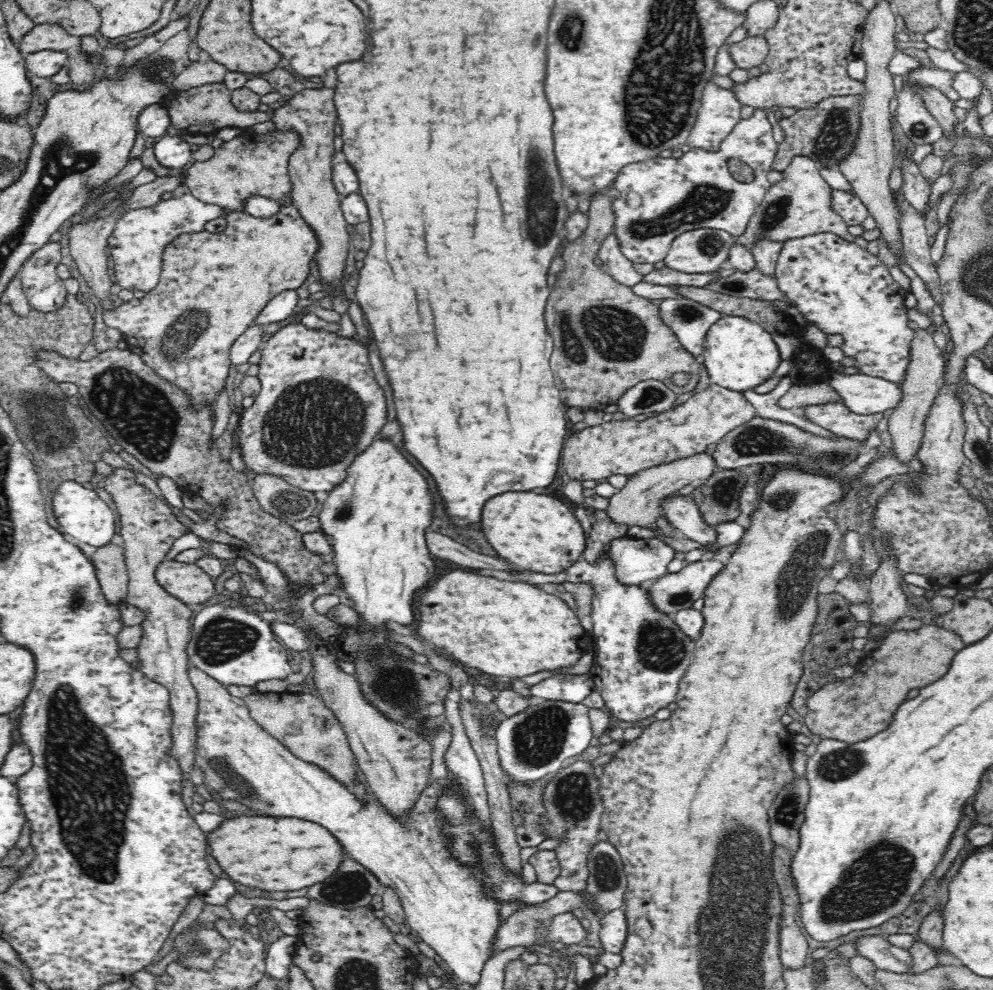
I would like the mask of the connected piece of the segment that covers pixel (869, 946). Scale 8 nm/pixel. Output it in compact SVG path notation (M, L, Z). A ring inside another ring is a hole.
M861 936L856 938L854 944L856 955L870 959L880 970L902 974L912 968L910 951L888 943L885 936Z

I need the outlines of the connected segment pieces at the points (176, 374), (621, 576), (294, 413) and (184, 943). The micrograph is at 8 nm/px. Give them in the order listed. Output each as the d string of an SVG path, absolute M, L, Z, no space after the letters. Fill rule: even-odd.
M283 204L280 212L268 218L255 217L244 212L231 212L226 214L226 228L222 232L210 233L204 229L200 232L184 233L177 236L172 242L169 242L162 253L162 264L159 283L156 288L149 290L141 299L133 298L127 303L114 308L114 310L104 311L103 319L106 325L110 328L120 330L123 335L123 340L127 343L128 349L134 354L140 355L140 358L154 369L160 377L174 383L182 391L188 393L190 403L194 409L203 409L206 405L215 404L216 395L224 388L224 382L228 376L228 368L230 368L231 358L229 350L234 345L234 342L241 334L250 326L253 325L254 319L258 313L270 302L277 294L284 290L296 290L302 286L302 283L310 276L310 264L314 260L314 254L318 252L318 235L314 233L314 229L304 221L298 209L292 204Z
M624 535L616 538L608 548L608 555L616 570L616 579L626 586L641 586L647 581L662 578L667 574L668 564L675 558L675 551L657 537L636 539Z
M302 321L283 326L274 334L268 335L264 344L260 348L261 358L258 363L259 373L257 377L261 382L261 389L258 396L255 396L254 403L251 407L244 409L242 417L239 418L237 426L238 444L241 450L245 467L249 468L256 474L273 474L284 479L292 486L310 492L330 492L334 487L338 486L348 474L348 467L354 462L354 458L358 454L362 454L368 446L370 446L378 436L378 432L382 430L382 426L388 422L388 406L386 406L386 394L384 390L378 386L378 382L374 380L374 372L370 368L370 360L368 359L368 347L360 340L354 337L344 338L338 336L335 332L328 332L322 329L307 328Z
M196 925L184 929L174 939L172 952L178 954L177 962L182 966L198 970L212 970L216 960L230 950L230 941L217 929Z

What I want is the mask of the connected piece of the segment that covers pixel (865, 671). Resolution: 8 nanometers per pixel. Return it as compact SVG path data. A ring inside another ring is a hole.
M932 624L923 625L916 630L892 631L876 650L868 653L868 656L858 664L851 678L837 679L836 682L827 683L808 697L807 714L802 718L802 724L806 724L812 734L840 742L854 744L854 742L872 738L875 734L886 730L886 726L890 726L890 722L894 720L892 717L894 712L906 700L906 696L912 689L920 690L943 678L955 654L965 645L955 632Z

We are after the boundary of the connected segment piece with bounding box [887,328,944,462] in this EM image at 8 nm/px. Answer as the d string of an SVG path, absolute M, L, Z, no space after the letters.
M926 329L914 330L915 338L910 349L910 362L908 363L903 381L901 382L902 400L894 408L887 422L888 432L892 439L891 452L900 462L912 462L920 450L924 436L926 417L934 404L943 380L944 357L942 350L938 349L934 335Z

